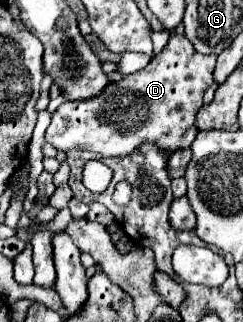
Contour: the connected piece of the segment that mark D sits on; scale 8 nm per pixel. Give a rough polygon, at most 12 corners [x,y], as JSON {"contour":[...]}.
{"contour":[[173,32],[147,68],[53,112],[57,150],[189,148],[215,54]]}

